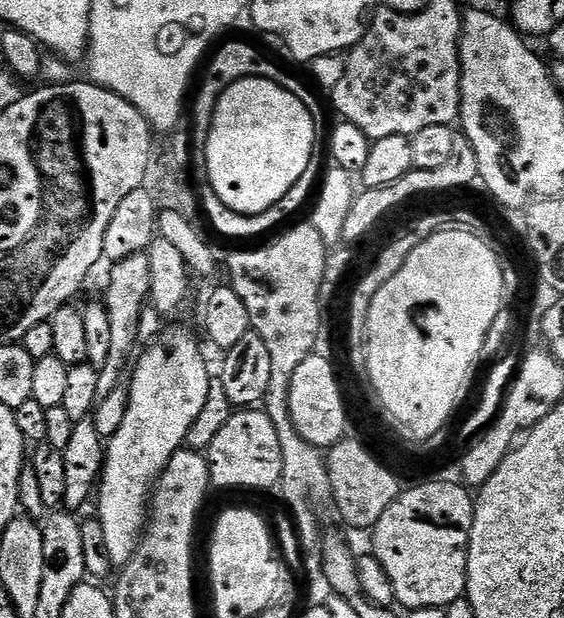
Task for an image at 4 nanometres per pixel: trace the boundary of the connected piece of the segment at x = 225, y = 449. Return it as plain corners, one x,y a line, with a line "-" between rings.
238,409
230,420
216,433
208,448
210,482
217,487
247,487
250,491
262,491
265,487
279,486
282,478
280,440
276,438
276,425
268,421
265,410

